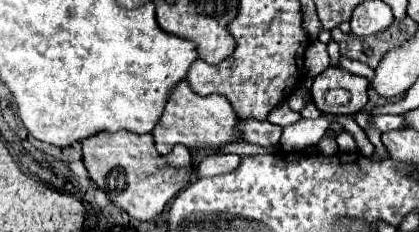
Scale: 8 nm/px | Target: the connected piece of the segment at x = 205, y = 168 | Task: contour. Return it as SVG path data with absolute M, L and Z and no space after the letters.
M213 154L213 156L207 156L197 166L197 174L199 174L199 178L227 174L229 170L235 170L239 166L239 160L241 160L241 156L237 156L237 154Z

